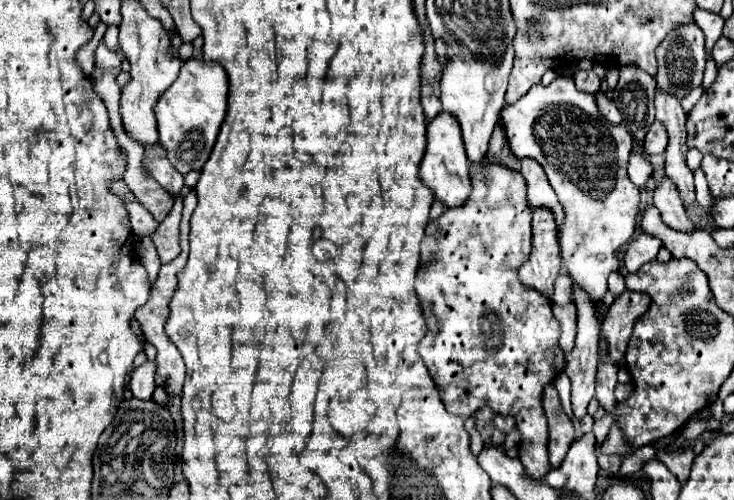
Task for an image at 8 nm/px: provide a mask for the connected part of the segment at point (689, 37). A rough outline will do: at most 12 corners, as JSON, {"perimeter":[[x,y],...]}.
{"perimeter":[[696,23],[660,43],[658,85],[684,97],[702,83],[706,51]]}

